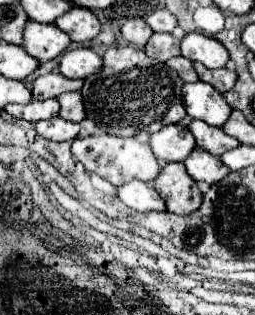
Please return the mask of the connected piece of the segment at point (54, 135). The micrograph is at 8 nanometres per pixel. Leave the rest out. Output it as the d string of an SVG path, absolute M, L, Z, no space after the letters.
M61 117L35 123L35 129L41 137L49 141L73 141L79 135L79 125L73 121L65 121Z

